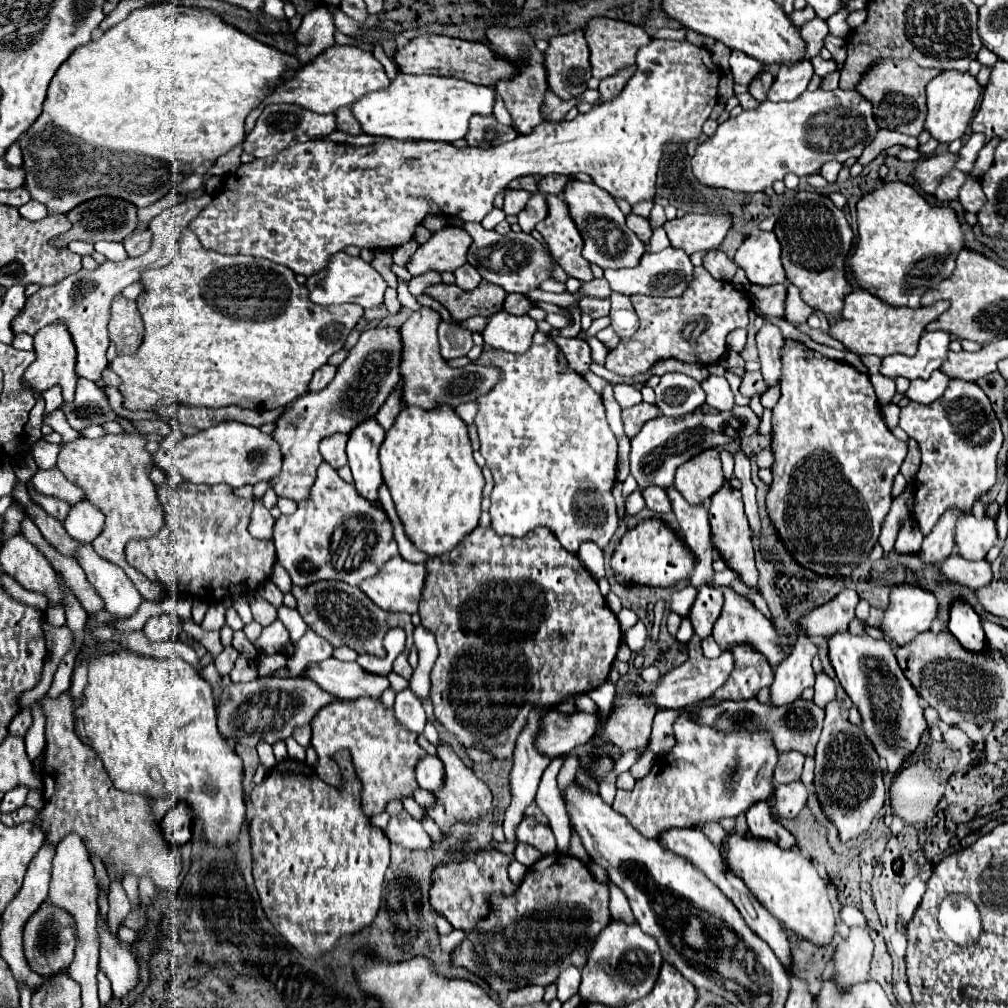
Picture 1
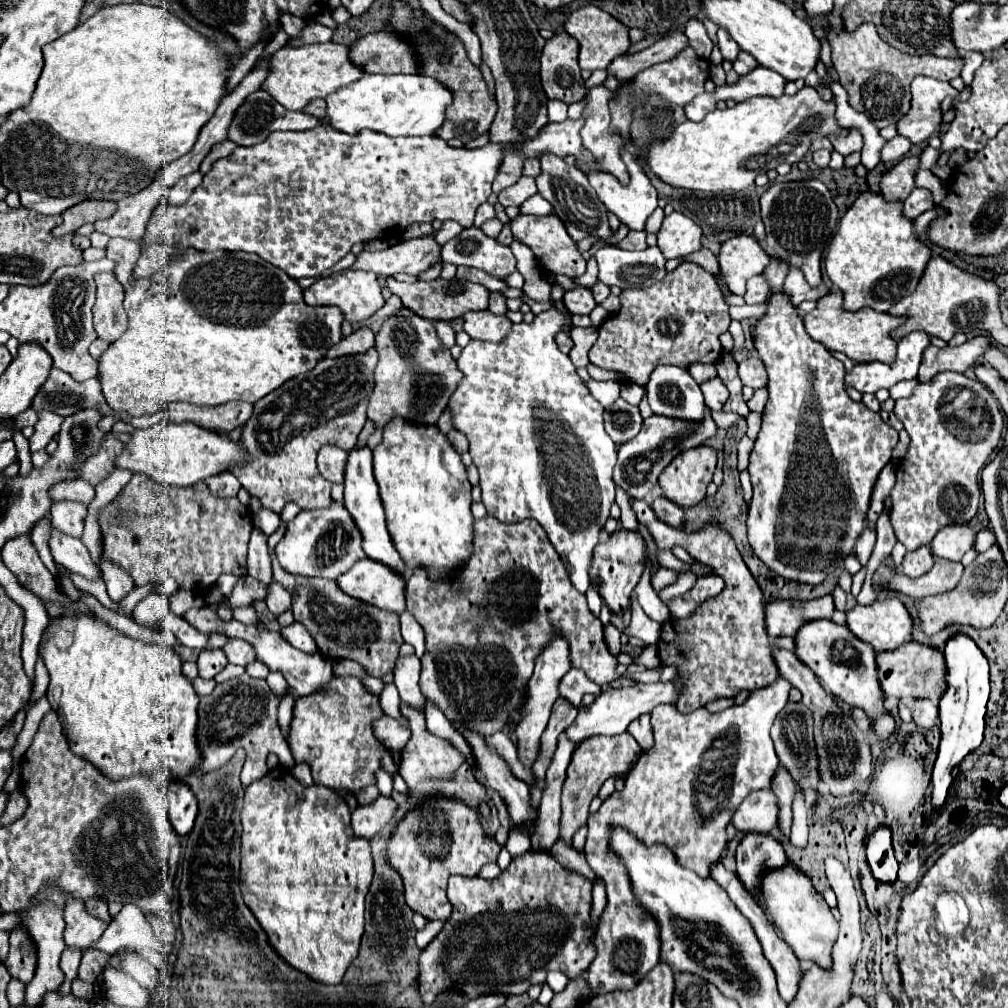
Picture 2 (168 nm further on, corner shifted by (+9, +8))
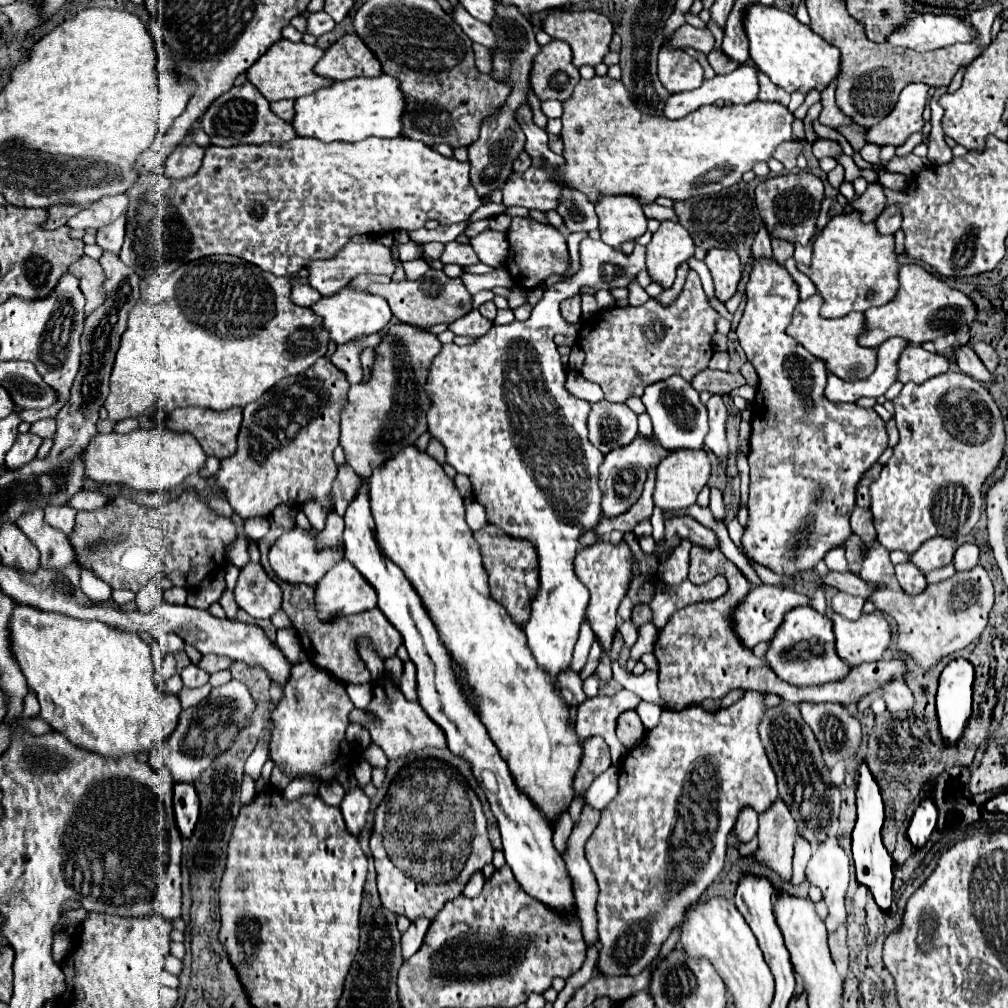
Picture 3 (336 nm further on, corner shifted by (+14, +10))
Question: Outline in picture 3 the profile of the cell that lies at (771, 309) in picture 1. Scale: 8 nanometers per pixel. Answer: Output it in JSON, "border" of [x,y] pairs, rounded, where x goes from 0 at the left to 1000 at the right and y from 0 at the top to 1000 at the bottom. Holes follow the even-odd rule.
{"border":[[[766,238],[766,256],[772,262],[778,262],[786,252],[788,252],[788,244],[786,242],[778,242],[778,238]]]}

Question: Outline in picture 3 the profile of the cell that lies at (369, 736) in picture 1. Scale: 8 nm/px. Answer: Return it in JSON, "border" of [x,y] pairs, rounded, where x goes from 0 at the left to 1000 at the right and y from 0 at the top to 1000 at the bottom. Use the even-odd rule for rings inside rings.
{"border":[[[310,657],[290,661],[290,675],[282,683],[282,692],[270,704],[272,724],[268,734],[268,752],[286,770],[306,768],[317,776],[331,774],[335,766],[343,764],[353,746],[343,734],[343,722],[347,718],[345,708],[351,704],[345,692],[343,679],[329,669],[313,663]]]}

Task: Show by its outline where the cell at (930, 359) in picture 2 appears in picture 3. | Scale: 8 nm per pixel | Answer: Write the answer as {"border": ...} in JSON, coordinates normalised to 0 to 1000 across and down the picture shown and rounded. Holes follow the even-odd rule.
{"border":[[[901,343],[893,353],[891,377],[895,381],[909,379],[915,381],[917,377],[940,369],[940,355],[931,349],[921,349],[915,343]]]}

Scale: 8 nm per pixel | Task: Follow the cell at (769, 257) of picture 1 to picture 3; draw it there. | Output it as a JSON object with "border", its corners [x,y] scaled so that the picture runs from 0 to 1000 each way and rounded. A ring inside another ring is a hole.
{"border":[[[706,246],[702,248],[698,260],[706,270],[712,298],[720,300],[730,290],[732,278],[736,274],[736,260],[732,252],[724,246]]]}

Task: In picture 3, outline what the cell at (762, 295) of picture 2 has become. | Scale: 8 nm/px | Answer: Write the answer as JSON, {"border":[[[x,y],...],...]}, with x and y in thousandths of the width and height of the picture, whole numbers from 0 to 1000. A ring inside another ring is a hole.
{"border":[[[754,226],[748,242],[746,242],[746,252],[750,258],[764,258],[766,256],[766,248],[764,248],[764,234],[760,230],[760,226]]]}

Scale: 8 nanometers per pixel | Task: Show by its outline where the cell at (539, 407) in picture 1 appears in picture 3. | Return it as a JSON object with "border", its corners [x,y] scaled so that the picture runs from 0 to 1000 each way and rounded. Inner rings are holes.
{"border":[[[587,236],[575,240],[575,262],[577,266],[567,276],[556,278],[540,290],[540,296],[530,304],[528,313],[522,319],[510,317],[508,321],[488,323],[482,333],[472,335],[472,339],[464,343],[440,341],[438,349],[429,359],[423,381],[429,395],[429,405],[425,407],[425,429],[442,442],[442,458],[468,476],[470,494],[480,502],[484,518],[500,524],[506,532],[528,536],[534,546],[536,587],[528,597],[528,611],[520,621],[520,627],[524,643],[548,677],[552,677],[556,667],[565,661],[573,625],[581,611],[583,583],[579,583],[569,567],[569,554],[575,544],[575,532],[587,526],[597,514],[593,464],[599,458],[599,450],[583,437],[581,417],[585,411],[585,399],[567,393],[560,385],[562,365],[556,359],[550,333],[556,330],[573,333],[575,322],[565,321],[556,314],[554,304],[560,296],[573,292],[577,284],[585,284],[589,288],[603,288],[611,284],[621,286],[627,278],[631,278],[633,270],[643,268],[639,244],[633,242],[623,254],[617,248],[605,246],[597,238]]]}

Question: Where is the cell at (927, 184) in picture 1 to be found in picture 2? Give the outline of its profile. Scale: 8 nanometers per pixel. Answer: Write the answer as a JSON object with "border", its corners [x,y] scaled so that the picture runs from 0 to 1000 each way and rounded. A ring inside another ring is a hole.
{"border":[[[896,157],[892,163],[888,163],[886,169],[874,177],[872,192],[884,200],[886,198],[896,200],[902,194],[902,190],[908,187],[906,175],[908,175],[908,169],[912,167],[910,163],[912,163],[912,157]]]}

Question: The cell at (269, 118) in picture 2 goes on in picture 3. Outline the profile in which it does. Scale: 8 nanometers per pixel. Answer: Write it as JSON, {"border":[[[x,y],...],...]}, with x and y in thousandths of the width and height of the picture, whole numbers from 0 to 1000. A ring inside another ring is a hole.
{"border":[[[244,81],[238,87],[230,87],[228,91],[222,91],[218,97],[212,99],[212,103],[206,105],[200,119],[202,131],[210,137],[210,143],[214,145],[234,145],[234,143],[262,143],[272,139],[290,139],[294,137],[294,129],[288,121],[276,117],[268,109],[268,101],[256,91],[254,85]]]}

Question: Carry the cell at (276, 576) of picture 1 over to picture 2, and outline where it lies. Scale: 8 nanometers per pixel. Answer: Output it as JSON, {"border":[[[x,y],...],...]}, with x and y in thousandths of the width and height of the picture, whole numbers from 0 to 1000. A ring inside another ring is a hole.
{"border":[[[269,577],[267,579],[267,593],[265,593],[265,603],[267,607],[277,613],[281,607],[289,605],[289,593],[287,593],[287,587],[283,583],[279,583],[279,579],[275,577]]]}

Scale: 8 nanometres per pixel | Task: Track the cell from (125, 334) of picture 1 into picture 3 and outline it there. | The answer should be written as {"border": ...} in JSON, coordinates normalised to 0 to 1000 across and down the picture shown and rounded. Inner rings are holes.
{"border":[[[81,254],[69,264],[69,270],[79,276],[79,288],[85,294],[85,312],[89,313],[95,306],[103,302],[103,268],[97,258]]]}

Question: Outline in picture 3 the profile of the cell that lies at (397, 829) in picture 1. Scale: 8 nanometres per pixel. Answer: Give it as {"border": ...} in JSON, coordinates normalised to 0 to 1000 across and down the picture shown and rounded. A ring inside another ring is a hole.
{"border":[[[351,782],[351,784],[345,784],[339,798],[337,798],[337,804],[341,808],[341,813],[343,813],[343,821],[347,827],[355,829],[357,823],[361,821],[363,817],[363,812],[365,812],[365,804],[367,804],[367,792],[359,786],[359,782]]]}

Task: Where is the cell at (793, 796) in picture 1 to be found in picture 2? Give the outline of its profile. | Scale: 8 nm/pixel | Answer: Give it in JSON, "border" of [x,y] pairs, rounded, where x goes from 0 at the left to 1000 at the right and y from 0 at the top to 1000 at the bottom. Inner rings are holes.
{"border":[[[765,784],[745,786],[727,808],[727,819],[735,827],[743,825],[763,827],[769,817],[771,817],[771,798],[769,788]]]}

